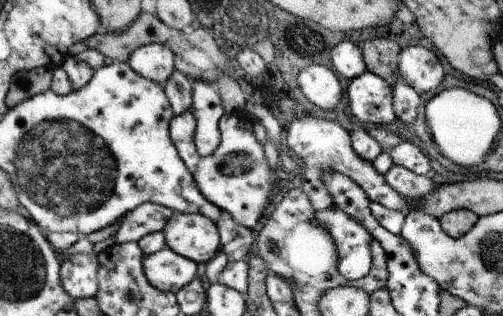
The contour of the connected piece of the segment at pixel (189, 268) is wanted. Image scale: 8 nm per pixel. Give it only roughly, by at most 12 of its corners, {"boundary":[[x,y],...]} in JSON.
{"boundary":[[168,247],[147,257],[147,279],[162,292],[182,290],[199,264]]}

